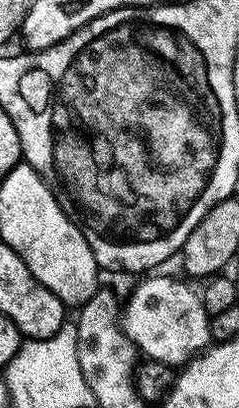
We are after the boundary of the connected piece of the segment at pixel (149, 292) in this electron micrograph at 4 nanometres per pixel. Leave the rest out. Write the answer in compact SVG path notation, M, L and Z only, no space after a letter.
M150 275L145 279L147 281L142 281L138 286L134 289L134 294L130 297L130 302L126 301L124 305L124 310L121 312L121 326L123 330L126 332L127 336L131 338L133 343L135 344L139 354L143 358L159 361L160 363L164 363L165 365L172 365L175 367L185 366L186 362L194 360L195 357L198 356L199 353L203 352L211 344L210 339L210 318L208 314L204 311L204 303L202 302L201 292L197 288L193 289L192 286L189 285L191 282L189 280L183 279L184 281L177 281L174 277L154 277L158 275Z

